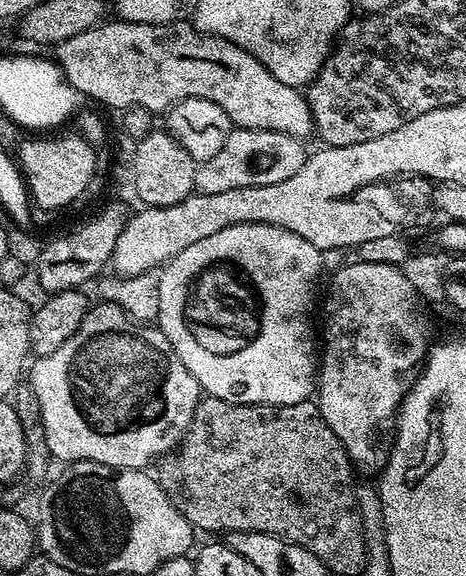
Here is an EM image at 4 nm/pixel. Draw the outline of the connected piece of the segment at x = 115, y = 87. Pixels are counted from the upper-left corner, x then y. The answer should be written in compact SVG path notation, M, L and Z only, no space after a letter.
M114 18L109 22L97 24L92 30L84 30L84 34L76 34L76 38L59 39L56 44L57 50L56 61L59 67L62 68L63 74L65 74L68 82L82 93L87 101L99 100L100 103L107 104L110 108L118 108L117 110L147 108L149 112L162 114L169 110L173 104L178 104L181 100L187 100L191 96L192 98L204 98L208 102L216 102L216 106L220 106L220 110L224 110L224 114L228 114L231 125L239 128L272 130L273 132L283 132L289 136L299 138L306 138L306 135L311 135L314 132L314 115L310 109L309 102L306 101L305 95L299 89L280 82L280 78L276 78L270 73L248 50L244 50L240 46L236 46L219 36L210 36L206 32L199 32L193 23L190 22L180 24L133 24L127 20Z

